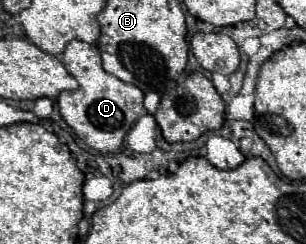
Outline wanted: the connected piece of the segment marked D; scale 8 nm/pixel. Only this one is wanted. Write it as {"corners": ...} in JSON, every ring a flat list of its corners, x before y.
{"corners":[[71,40,63,52,63,64,77,80,77,90,63,90,57,96,57,108,65,122,75,130,75,134,93,150,99,152,115,152,127,132,131,130,131,124,143,116,143,92,135,88,133,84,127,84,101,68,99,52,93,44]]}

